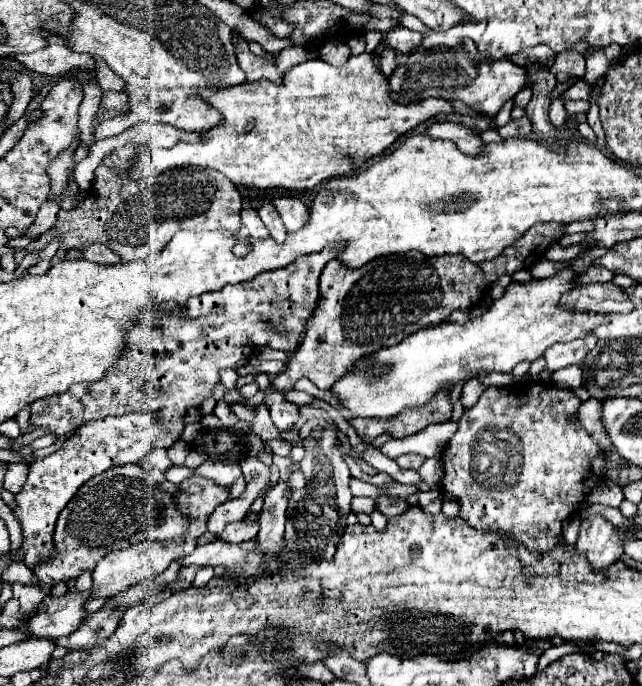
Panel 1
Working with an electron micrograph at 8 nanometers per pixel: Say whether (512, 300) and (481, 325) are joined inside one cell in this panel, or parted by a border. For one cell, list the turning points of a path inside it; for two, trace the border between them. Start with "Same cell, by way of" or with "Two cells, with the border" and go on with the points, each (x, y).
Same cell, by way of (496, 316)

